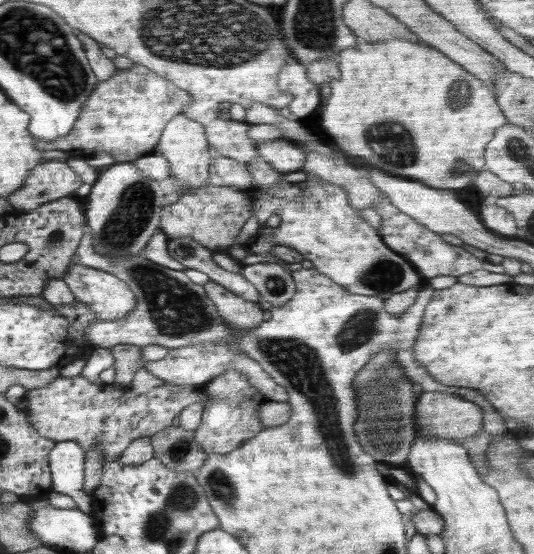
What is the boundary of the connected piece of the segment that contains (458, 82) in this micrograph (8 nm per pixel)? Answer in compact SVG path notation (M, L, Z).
M391 38L385 42L365 42L360 40L353 48L342 50L339 54L338 70L340 76L338 79L331 79L327 84L328 90L324 93L322 103L322 128L325 134L331 134L333 140L337 142L334 146L338 150L347 152L345 157L357 158L365 164L360 166L375 167L383 172L392 174L396 177L413 179L421 181L428 187L433 188L467 188L474 181L479 171L484 168L484 152L487 144L494 138L496 130L508 123L504 112L499 108L496 96L492 88L485 87L483 82L464 70L459 64L451 61L440 50L425 43L407 42L403 38Z

